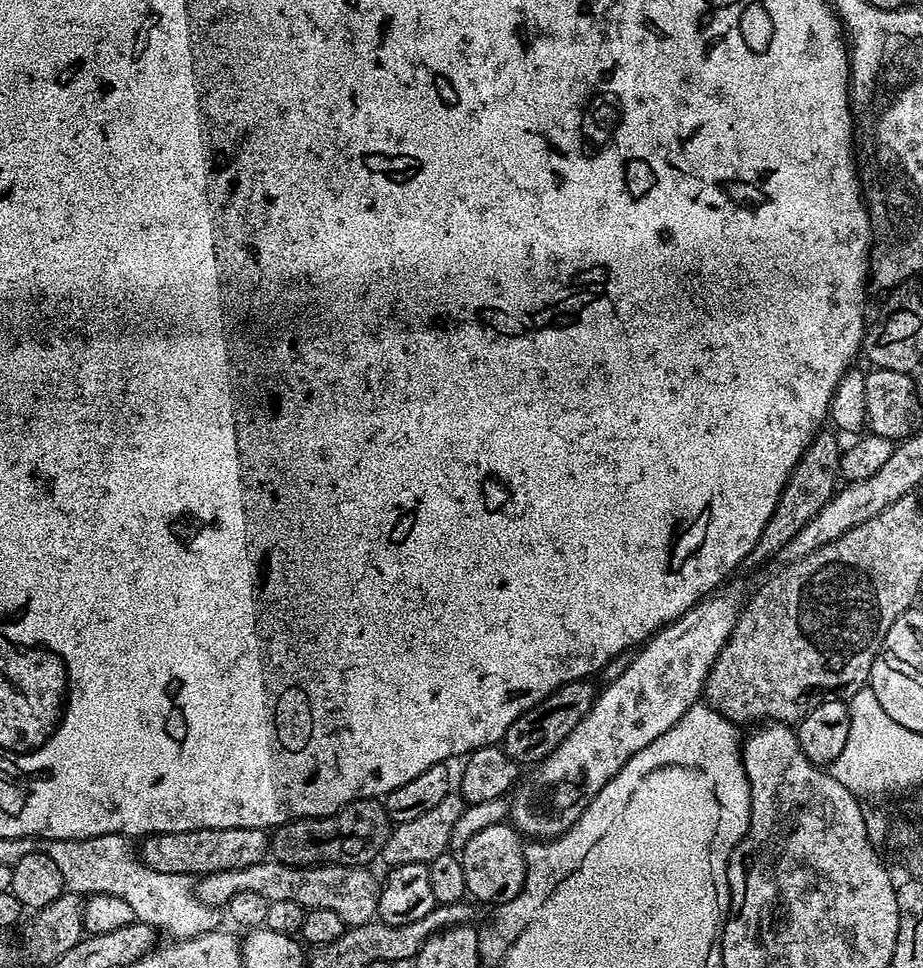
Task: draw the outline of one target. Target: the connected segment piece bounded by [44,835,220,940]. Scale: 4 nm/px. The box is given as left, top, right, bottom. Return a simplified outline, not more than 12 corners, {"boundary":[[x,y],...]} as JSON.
{"boundary":[[120,835],[60,839],[65,887],[122,898],[173,939],[219,929],[193,877],[146,866]]}

